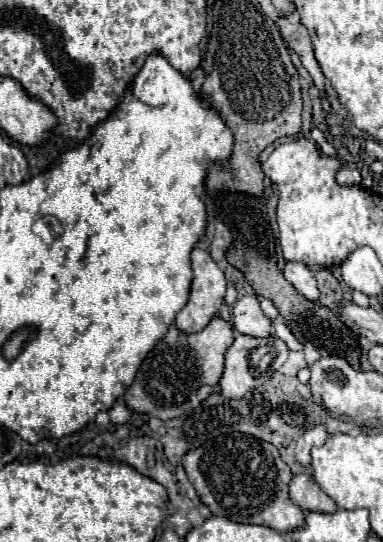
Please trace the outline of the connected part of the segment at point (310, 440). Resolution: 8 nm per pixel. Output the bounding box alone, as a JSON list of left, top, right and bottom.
[295,425,327,469]

